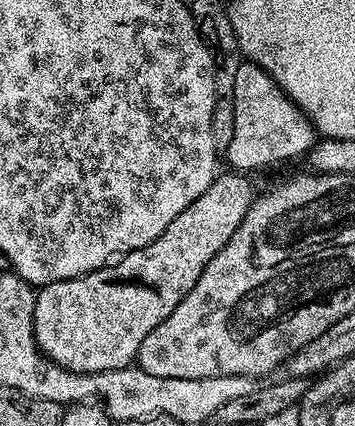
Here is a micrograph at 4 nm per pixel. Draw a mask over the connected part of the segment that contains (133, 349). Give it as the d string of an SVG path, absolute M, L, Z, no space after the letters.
M241 173L228 174L218 174L212 185L199 198L191 201L191 205L187 205L187 209L183 209L183 213L179 213L179 217L175 217L175 221L171 221L171 225L167 225L167 229L163 229L163 233L159 233L159 237L155 237L155 241L151 245L143 245L143 249L135 249L131 253L120 256L116 262L108 267L100 267L98 271L92 271L78 279L55 281L51 285L47 285L37 291L35 313L33 314L33 328L35 329L37 345L41 348L41 354L50 363L57 363L63 369L74 371L80 375L94 375L95 373L103 373L104 371L123 369L130 366L136 360L139 349L143 345L143 337L147 337L147 333L151 333L151 329L155 329L155 325L163 325L163 321L167 321L167 317L171 317L171 313L175 313L175 305L179 305L179 301L183 301L183 297L187 297L187 293L191 293L191 289L195 289L195 281L199 281L203 269L207 269L207 265L211 259L231 241L231 237L239 229L243 217L249 211L249 206L253 204L255 190L253 191L252 185L245 180L248 178Z

